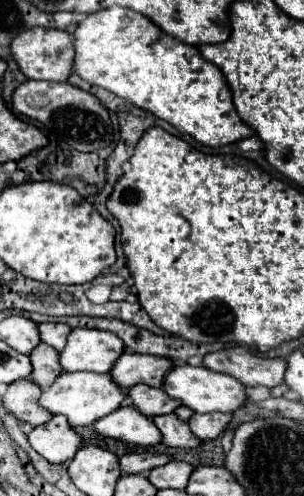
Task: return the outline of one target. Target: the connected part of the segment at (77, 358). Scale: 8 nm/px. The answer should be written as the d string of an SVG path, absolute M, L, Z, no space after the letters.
M74 329L68 337L66 347L60 351L60 365L64 371L94 371L110 373L116 359L124 353L124 343L118 335L100 329Z

